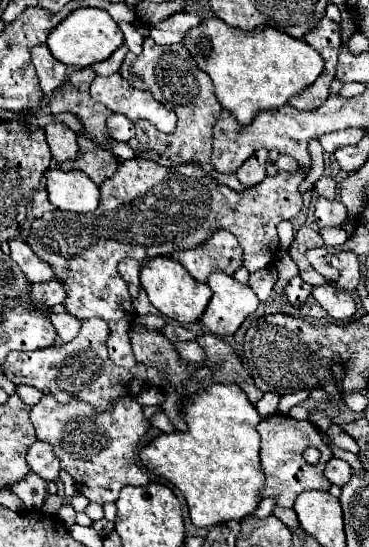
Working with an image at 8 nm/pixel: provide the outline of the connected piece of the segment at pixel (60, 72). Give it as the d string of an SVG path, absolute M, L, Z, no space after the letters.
M36 45L32 49L32 65L36 69L36 75L40 79L40 87L44 93L52 93L66 79L68 67L56 61L46 45Z

